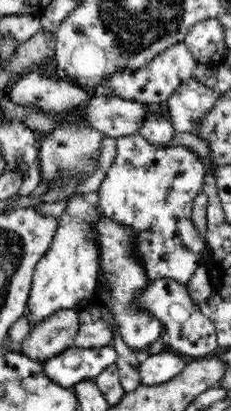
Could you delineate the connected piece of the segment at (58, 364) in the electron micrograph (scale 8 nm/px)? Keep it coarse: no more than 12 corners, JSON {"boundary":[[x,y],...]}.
{"boundary":[[69,347],[39,361],[63,389],[121,363],[113,347]]}

